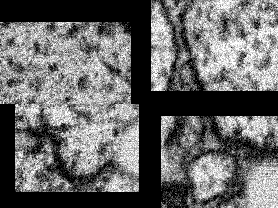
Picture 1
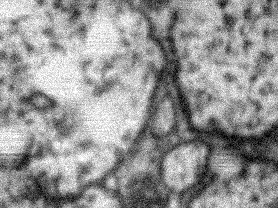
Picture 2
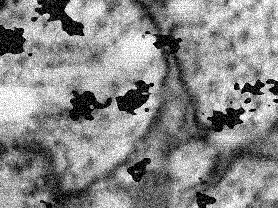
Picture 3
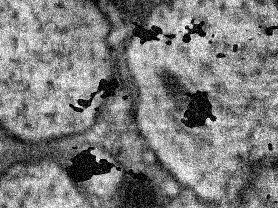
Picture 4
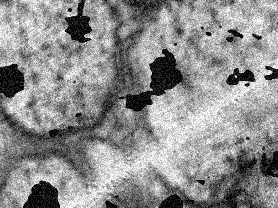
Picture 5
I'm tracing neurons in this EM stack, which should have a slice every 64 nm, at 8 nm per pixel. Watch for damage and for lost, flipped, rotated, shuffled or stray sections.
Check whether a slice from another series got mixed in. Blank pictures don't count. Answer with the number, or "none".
none

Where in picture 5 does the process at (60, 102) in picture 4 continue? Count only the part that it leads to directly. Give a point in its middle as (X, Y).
(49, 43)

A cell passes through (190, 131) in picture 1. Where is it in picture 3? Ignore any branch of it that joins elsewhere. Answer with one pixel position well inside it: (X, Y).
(173, 120)

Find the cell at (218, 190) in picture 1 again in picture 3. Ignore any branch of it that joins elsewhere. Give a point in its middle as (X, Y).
(193, 163)

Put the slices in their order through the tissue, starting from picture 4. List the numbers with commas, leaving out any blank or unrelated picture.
4, 5, 2, 1, 3

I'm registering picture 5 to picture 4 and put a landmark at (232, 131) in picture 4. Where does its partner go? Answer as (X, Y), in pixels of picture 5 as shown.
(221, 134)

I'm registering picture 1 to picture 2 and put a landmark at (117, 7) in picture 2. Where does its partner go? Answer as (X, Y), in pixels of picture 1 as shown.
(109, 29)

